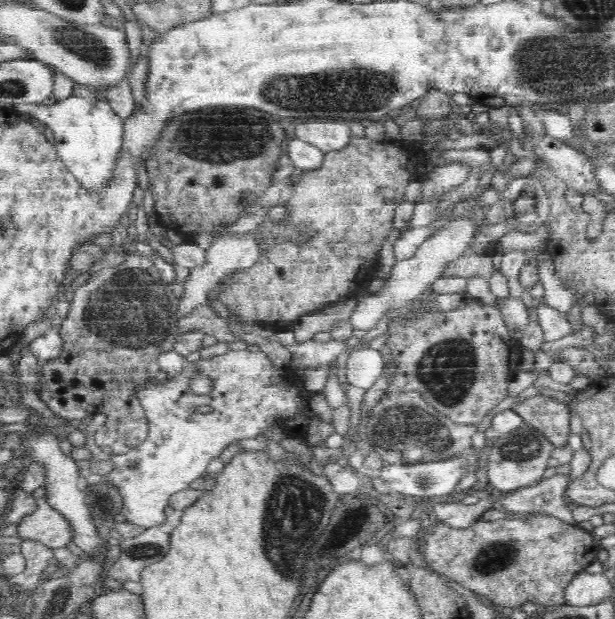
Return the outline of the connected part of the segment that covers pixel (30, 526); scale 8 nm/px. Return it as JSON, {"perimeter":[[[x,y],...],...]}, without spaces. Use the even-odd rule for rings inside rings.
{"perimeter":[[[41,501],[39,509],[24,516],[18,523],[18,534],[23,540],[32,539],[57,549],[65,547],[72,540],[73,526],[65,514]]]}

